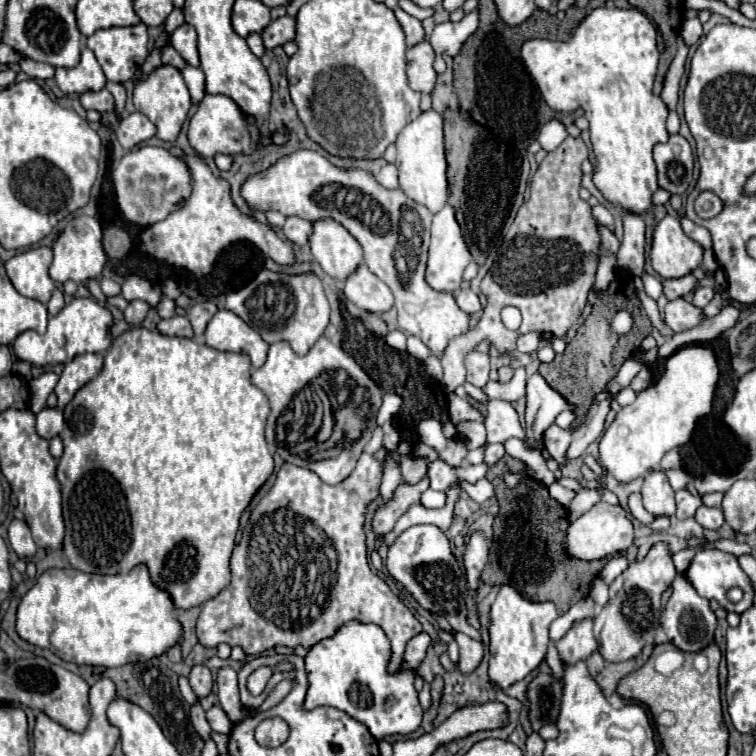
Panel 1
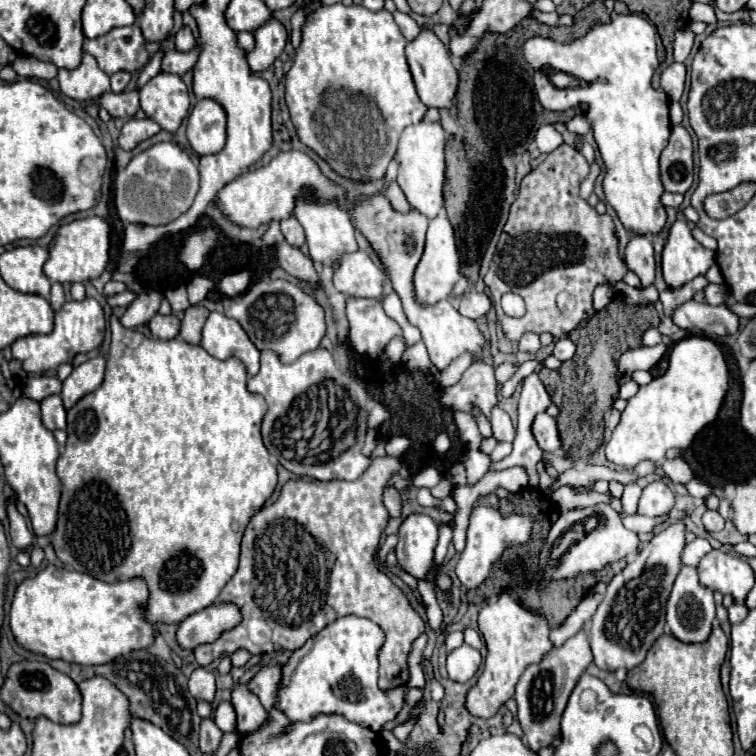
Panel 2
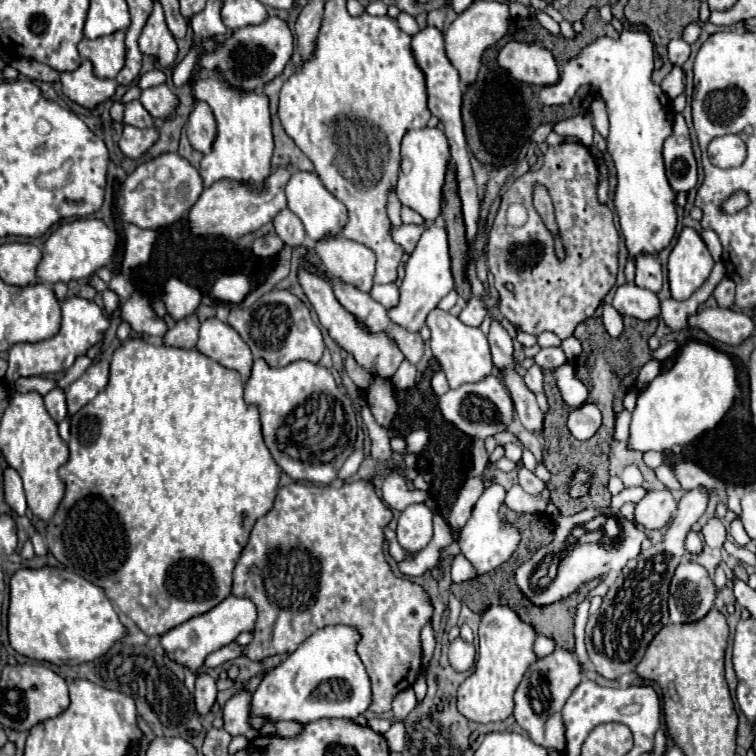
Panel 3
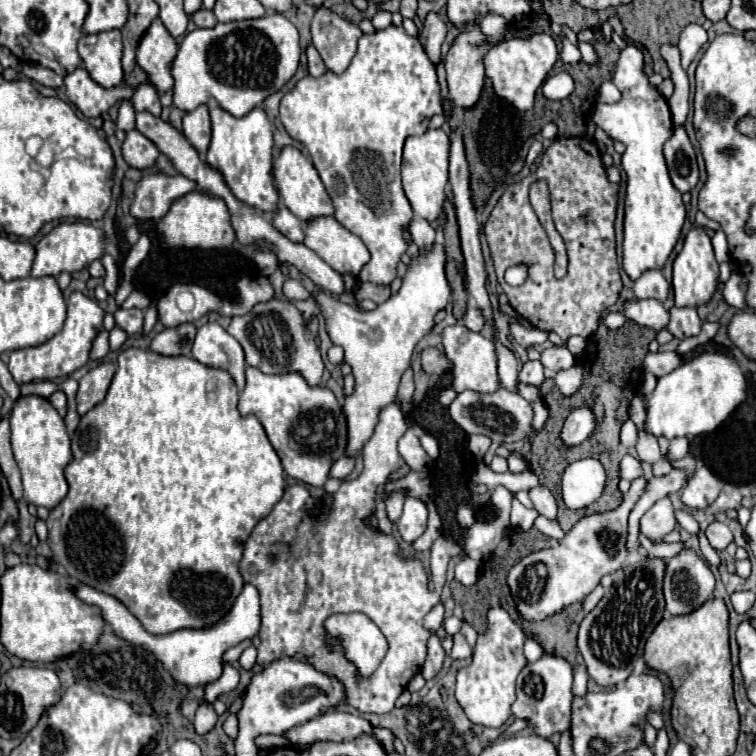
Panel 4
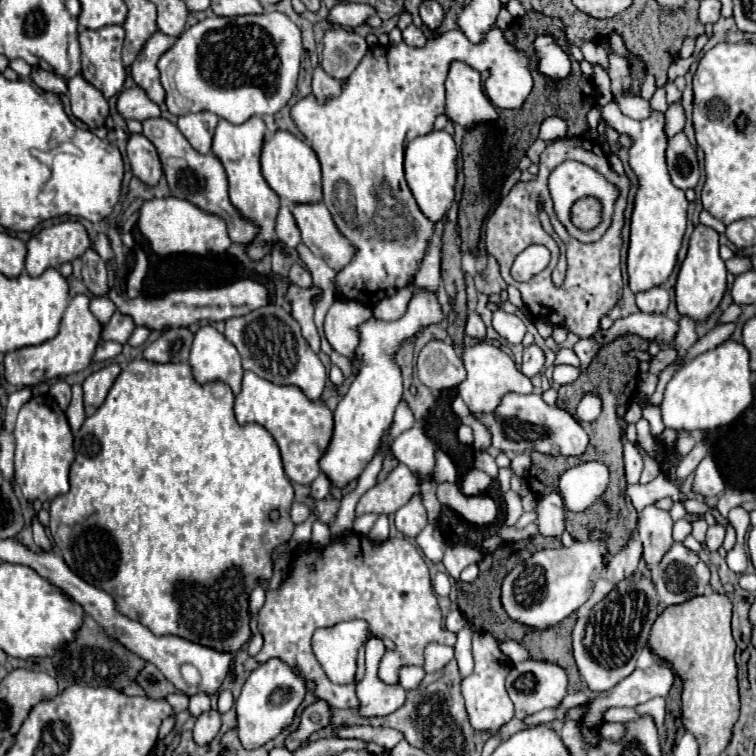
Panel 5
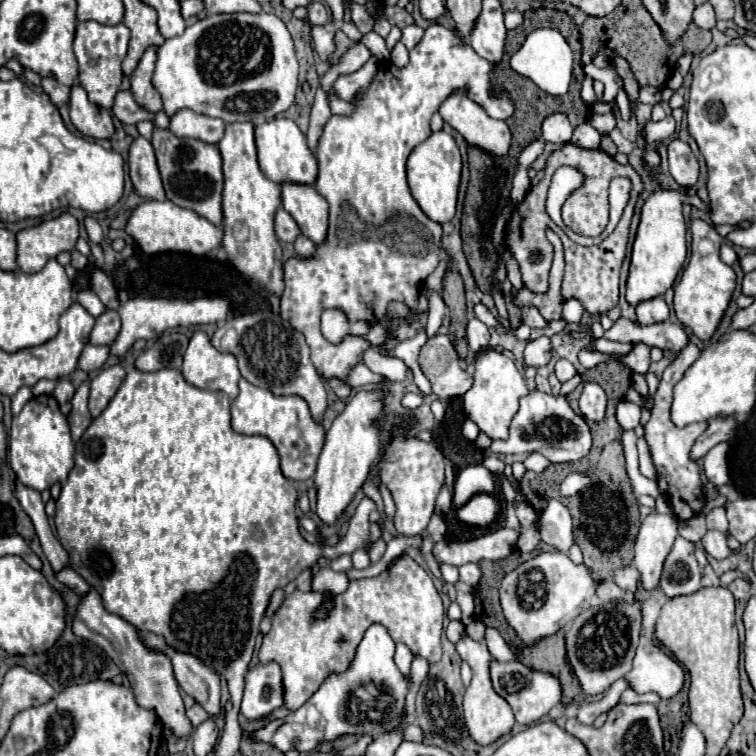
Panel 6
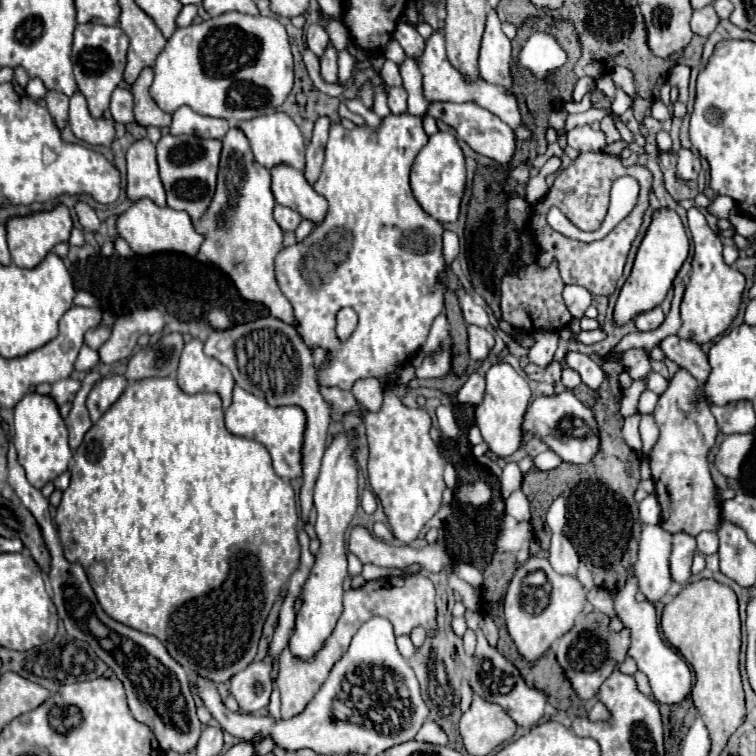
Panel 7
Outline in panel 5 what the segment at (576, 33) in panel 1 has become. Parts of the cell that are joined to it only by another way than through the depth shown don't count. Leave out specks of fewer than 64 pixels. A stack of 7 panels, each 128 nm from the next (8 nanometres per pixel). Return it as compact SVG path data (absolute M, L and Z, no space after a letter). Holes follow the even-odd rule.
M611 101L602 108L600 120L604 120L618 134L628 134L632 144L628 150L628 164L638 178L638 192L634 196L634 210L630 220L630 246L628 246L628 276L632 292L642 292L664 284L676 266L676 254L682 246L686 230L686 208L688 200L680 192L666 170L666 134L664 134L664 114L652 112L646 120L626 118L616 102Z

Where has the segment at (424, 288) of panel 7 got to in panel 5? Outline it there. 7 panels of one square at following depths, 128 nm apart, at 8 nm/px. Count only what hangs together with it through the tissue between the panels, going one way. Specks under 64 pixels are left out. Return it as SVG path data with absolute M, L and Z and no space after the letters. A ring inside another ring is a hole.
M492 26L482 42L472 44L460 30L452 30L440 36L434 36L422 48L412 48L406 42L400 44L376 44L366 52L356 70L342 84L342 92L338 98L328 98L326 102L318 102L314 94L298 100L290 108L290 118L310 142L322 166L322 182L324 182L324 204L330 210L336 226L352 244L356 244L356 256L352 264L338 272L338 298L358 300L366 306L376 306L382 298L394 296L400 288L404 288L410 278L418 272L418 266L424 258L424 250L432 238L432 222L420 212L406 180L404 180L404 150L408 142L418 136L424 136L432 130L436 116L444 112L444 80L448 74L448 64L452 60L464 60L472 64L476 70L490 70L494 60L502 58L520 58L520 108L524 106L528 94L532 92L534 80L530 72L530 56L518 48L514 48L498 26ZM378 198L386 198L386 204L380 206ZM356 216L356 220L354 220ZM290 286L288 300L292 304L292 318L302 326L302 336L308 340L310 348L318 354L320 352L320 336L314 326L314 306L312 306L312 296L320 294L320 288L298 288Z

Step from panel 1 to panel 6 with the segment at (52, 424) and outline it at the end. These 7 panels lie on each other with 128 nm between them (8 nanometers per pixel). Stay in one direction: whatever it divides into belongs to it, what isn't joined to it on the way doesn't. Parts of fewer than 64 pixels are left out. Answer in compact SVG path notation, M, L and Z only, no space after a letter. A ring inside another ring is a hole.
M62 378L56 382L56 388L54 388L54 398L58 400L58 404L66 404L68 400L72 400L74 396L74 386L70 384L70 380Z

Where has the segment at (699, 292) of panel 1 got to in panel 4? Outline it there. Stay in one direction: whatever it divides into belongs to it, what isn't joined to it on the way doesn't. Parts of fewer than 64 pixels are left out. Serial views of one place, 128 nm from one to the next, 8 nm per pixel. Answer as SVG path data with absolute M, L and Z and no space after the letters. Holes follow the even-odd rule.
M734 272L728 282L724 284L724 290L722 290L722 296L724 296L724 302L728 306L734 306L734 308L746 308L744 304L744 288L748 286L748 282L744 280L742 274Z

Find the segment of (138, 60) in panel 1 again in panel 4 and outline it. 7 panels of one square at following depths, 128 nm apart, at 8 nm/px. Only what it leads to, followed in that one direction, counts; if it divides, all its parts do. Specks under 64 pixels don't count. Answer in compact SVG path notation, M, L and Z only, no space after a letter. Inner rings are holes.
M120 30L84 34L78 40L78 54L90 76L104 88L118 86L124 78L120 58L123 53Z

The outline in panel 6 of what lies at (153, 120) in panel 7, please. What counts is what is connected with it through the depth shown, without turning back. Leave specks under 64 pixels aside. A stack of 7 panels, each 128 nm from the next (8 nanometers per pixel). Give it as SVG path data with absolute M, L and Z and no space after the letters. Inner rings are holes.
M150 46L144 56L140 58L136 70L130 76L132 82L132 94L136 102L142 108L148 108L150 112L162 110L162 98L158 90L152 86L152 72L154 72L154 62L156 62L156 50L158 46Z

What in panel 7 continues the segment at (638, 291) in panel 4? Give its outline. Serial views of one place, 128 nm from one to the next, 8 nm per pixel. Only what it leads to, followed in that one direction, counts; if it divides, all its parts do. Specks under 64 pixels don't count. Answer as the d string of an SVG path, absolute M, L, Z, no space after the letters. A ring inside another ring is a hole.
M656 306L656 308L648 310L648 312L638 314L638 316L634 318L634 322L636 322L636 328L638 328L640 332L648 332L648 330L658 328L658 326L664 322L664 312L662 312L660 306Z

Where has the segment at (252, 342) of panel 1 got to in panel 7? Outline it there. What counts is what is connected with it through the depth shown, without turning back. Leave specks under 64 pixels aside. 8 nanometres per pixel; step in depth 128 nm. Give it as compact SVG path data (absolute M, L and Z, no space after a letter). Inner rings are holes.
M192 338L184 346L178 366L178 384L188 394L216 392L222 396L224 408L228 408L232 402L234 378L224 364L212 356L206 356L202 348L204 344L198 338Z

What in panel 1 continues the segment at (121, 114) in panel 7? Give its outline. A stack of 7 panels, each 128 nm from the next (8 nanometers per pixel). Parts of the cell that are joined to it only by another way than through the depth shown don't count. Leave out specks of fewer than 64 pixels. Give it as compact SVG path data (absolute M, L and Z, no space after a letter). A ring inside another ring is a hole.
M168 64L152 70L146 80L136 82L134 92L132 92L132 102L138 112L142 112L150 118L150 122L156 126L156 138L160 138L164 142L174 142L178 138L182 124L188 118L188 110L190 110L190 94L188 94L186 82L184 82L180 70L174 66L168 66Z

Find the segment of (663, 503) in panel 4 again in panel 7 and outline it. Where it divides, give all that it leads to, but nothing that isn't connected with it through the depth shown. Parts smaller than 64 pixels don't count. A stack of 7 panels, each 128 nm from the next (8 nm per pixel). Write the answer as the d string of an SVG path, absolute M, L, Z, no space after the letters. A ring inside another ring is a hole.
M644 526L638 560L634 564L634 574L638 578L640 592L650 600L658 602L672 586L672 576L668 576L668 556L672 550L672 534L662 526Z

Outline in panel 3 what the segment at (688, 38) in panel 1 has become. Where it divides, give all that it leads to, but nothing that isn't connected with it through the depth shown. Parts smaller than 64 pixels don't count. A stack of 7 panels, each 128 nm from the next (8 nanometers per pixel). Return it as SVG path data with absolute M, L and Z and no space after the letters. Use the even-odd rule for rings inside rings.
M676 38L668 44L668 56L670 56L670 62L672 64L684 64L690 56L690 44L684 42L682 38Z

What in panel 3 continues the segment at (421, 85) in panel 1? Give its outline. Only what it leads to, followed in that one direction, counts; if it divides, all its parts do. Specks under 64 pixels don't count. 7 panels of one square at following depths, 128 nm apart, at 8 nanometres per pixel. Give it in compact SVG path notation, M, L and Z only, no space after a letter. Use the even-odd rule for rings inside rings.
M426 26L424 30L420 30L416 36L412 36L412 54L414 60L418 64L418 68L424 72L424 80L426 80L426 94L428 94L428 110L440 118L440 122L444 124L444 132L448 136L450 142L450 154L452 154L452 162L456 166L456 178L458 178L458 190L460 190L460 198L462 198L462 210L464 210L464 222L466 222L466 236L472 242L476 238L478 232L478 216L480 216L480 206L478 206L478 196L476 196L476 182L474 182L474 174L470 168L470 154L468 154L468 146L464 140L464 130L462 130L462 118L460 118L460 104L462 104L462 84L458 78L456 68L450 64L446 52L444 52L444 38L442 32L434 26Z

